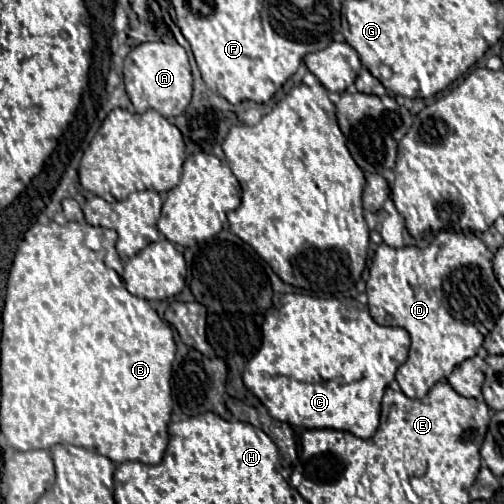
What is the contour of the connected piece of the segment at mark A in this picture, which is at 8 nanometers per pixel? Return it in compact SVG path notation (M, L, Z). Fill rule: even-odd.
M165 42L139 44L127 54L123 76L125 76L125 88L129 100L133 102L137 114L153 108L165 118L175 118L183 114L191 102L191 92L193 92L191 66L185 48L179 44L165 44Z

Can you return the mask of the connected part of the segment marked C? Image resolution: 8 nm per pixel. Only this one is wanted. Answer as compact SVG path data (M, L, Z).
M285 294L281 298L281 302L273 308L269 308L269 312L265 314L265 322L263 322L263 342L259 352L247 362L245 372L243 372L243 382L245 386L267 406L269 414L281 422L287 422L291 426L299 426L299 428L331 428L331 430L347 430L357 438L371 438L379 426L379 414L381 414L381 398L385 388L395 380L395 372L401 364L405 364L407 354L409 354L410 337L403 328L389 328L389 326L379 326L373 322L373 318L369 316L367 308L361 306L361 302L353 300L353 298L313 298L313 296L303 296L303 294Z

